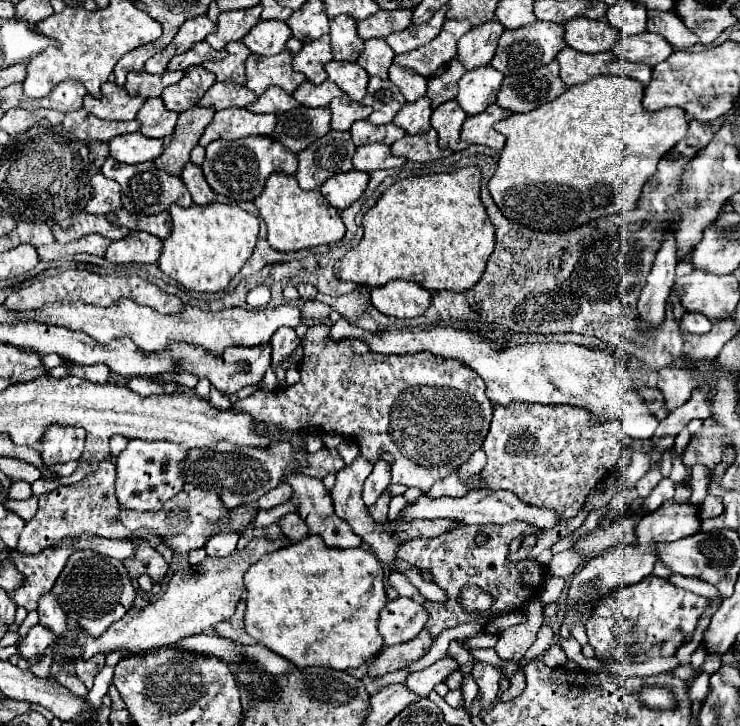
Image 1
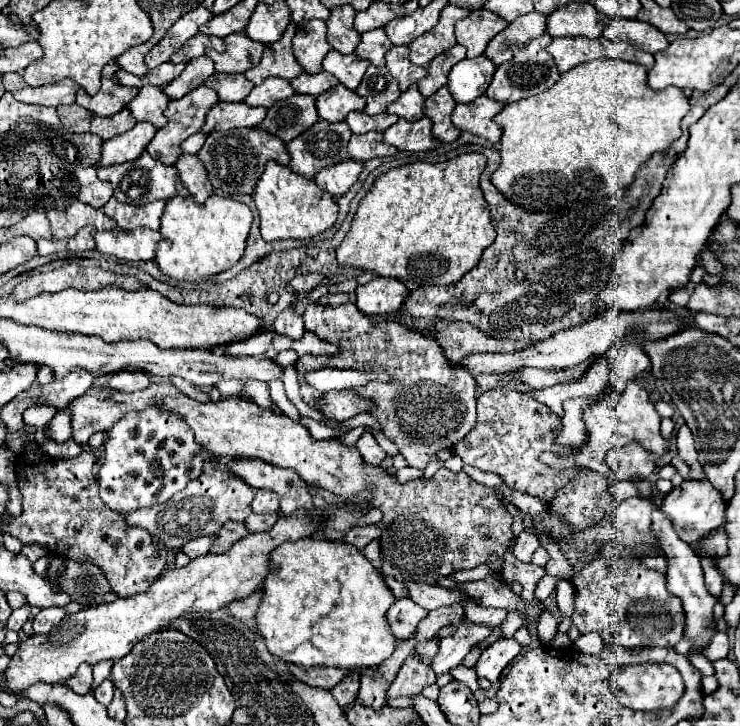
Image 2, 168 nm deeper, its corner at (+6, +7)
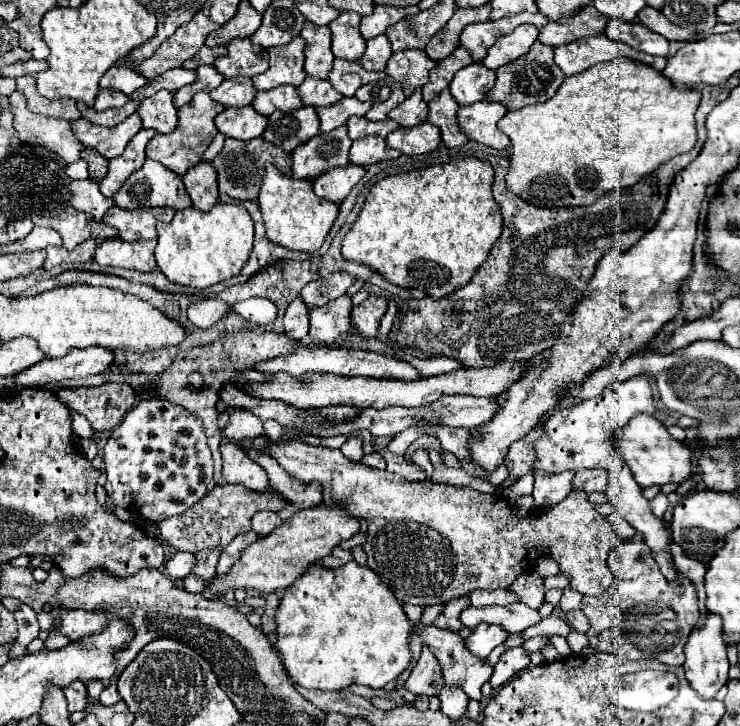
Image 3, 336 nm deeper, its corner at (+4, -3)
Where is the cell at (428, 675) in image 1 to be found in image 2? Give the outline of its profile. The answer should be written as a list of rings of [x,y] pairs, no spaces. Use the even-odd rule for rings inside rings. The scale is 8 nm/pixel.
[[[465,616],[465,620],[461,620],[457,624],[457,630],[451,636],[441,640],[439,652],[433,658],[431,668],[437,674],[443,674],[443,672],[449,672],[451,668],[459,666],[463,662],[463,658],[473,650],[473,646],[477,646],[479,642],[489,638],[491,630],[493,630],[493,626],[475,624],[475,622],[467,620],[467,616]]]

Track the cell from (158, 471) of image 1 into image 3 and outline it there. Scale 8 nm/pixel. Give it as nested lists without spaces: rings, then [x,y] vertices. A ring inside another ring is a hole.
[[[159,398],[141,400],[125,414],[123,422],[117,428],[113,428],[109,434],[109,440],[103,448],[103,462],[107,474],[105,490],[109,498],[117,506],[137,512],[149,522],[159,522],[183,514],[189,506],[193,506],[197,500],[201,500],[207,494],[209,484],[213,480],[213,458],[201,422],[185,408],[173,406],[167,400],[159,400]]]

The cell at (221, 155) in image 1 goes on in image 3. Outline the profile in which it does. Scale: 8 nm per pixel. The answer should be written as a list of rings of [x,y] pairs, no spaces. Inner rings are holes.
[[[227,138],[223,150],[213,158],[213,166],[217,170],[219,194],[227,194],[229,198],[235,200],[255,200],[265,176],[265,164],[273,164],[283,174],[291,174],[291,156],[283,152],[279,146],[273,146],[263,138],[255,138],[249,142]]]

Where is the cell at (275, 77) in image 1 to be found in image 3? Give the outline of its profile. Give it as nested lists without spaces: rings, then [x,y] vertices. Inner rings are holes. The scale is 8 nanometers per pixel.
[[[295,36],[289,44],[269,50],[269,68],[267,72],[253,78],[255,90],[271,90],[279,84],[299,86],[305,80],[303,68],[303,38]]]

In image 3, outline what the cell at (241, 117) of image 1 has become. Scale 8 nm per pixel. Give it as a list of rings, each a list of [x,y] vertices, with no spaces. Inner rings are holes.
[[[245,106],[239,110],[225,108],[215,118],[215,126],[219,128],[219,132],[223,136],[237,138],[237,140],[251,140],[251,138],[257,138],[263,134],[263,130],[267,126],[267,118],[257,114],[253,110],[253,106]]]

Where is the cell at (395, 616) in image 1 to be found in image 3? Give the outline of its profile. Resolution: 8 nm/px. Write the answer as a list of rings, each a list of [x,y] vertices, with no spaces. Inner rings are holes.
[[[413,624],[411,626],[411,638],[419,636],[423,646],[427,646],[439,660],[441,668],[443,668],[443,684],[451,686],[451,688],[461,688],[471,700],[481,700],[481,686],[489,680],[493,666],[487,666],[481,658],[475,658],[473,654],[467,654],[467,650],[463,650],[463,640],[449,630],[439,630],[433,624]]]

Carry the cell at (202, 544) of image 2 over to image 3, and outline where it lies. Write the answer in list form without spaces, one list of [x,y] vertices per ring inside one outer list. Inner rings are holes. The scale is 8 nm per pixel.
[[[175,552],[169,558],[169,562],[165,566],[165,572],[169,574],[169,578],[181,580],[187,574],[191,574],[193,566],[195,566],[195,554],[191,554],[191,552]]]

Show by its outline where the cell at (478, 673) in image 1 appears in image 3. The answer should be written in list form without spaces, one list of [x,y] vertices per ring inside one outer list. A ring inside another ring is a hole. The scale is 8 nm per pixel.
[[[507,648],[499,662],[493,666],[493,674],[489,678],[489,684],[493,688],[503,686],[511,676],[515,676],[517,672],[521,672],[525,666],[529,666],[529,652],[525,652],[523,648]]]

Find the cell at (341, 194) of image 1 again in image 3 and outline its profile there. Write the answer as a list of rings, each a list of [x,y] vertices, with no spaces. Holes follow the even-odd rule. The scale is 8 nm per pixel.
[[[349,164],[343,168],[333,168],[313,180],[313,190],[319,198],[341,204],[363,176],[365,176],[363,166]]]

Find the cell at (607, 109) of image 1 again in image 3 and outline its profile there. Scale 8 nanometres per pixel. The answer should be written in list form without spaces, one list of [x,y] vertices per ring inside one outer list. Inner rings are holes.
[[[629,58],[595,64],[593,68],[569,76],[553,98],[543,104],[507,112],[499,120],[499,130],[511,140],[511,168],[507,172],[507,190],[537,208],[587,206],[611,190],[629,188],[659,164],[695,146],[695,112],[701,94],[695,90],[677,90],[667,84],[661,72],[637,64]]]

